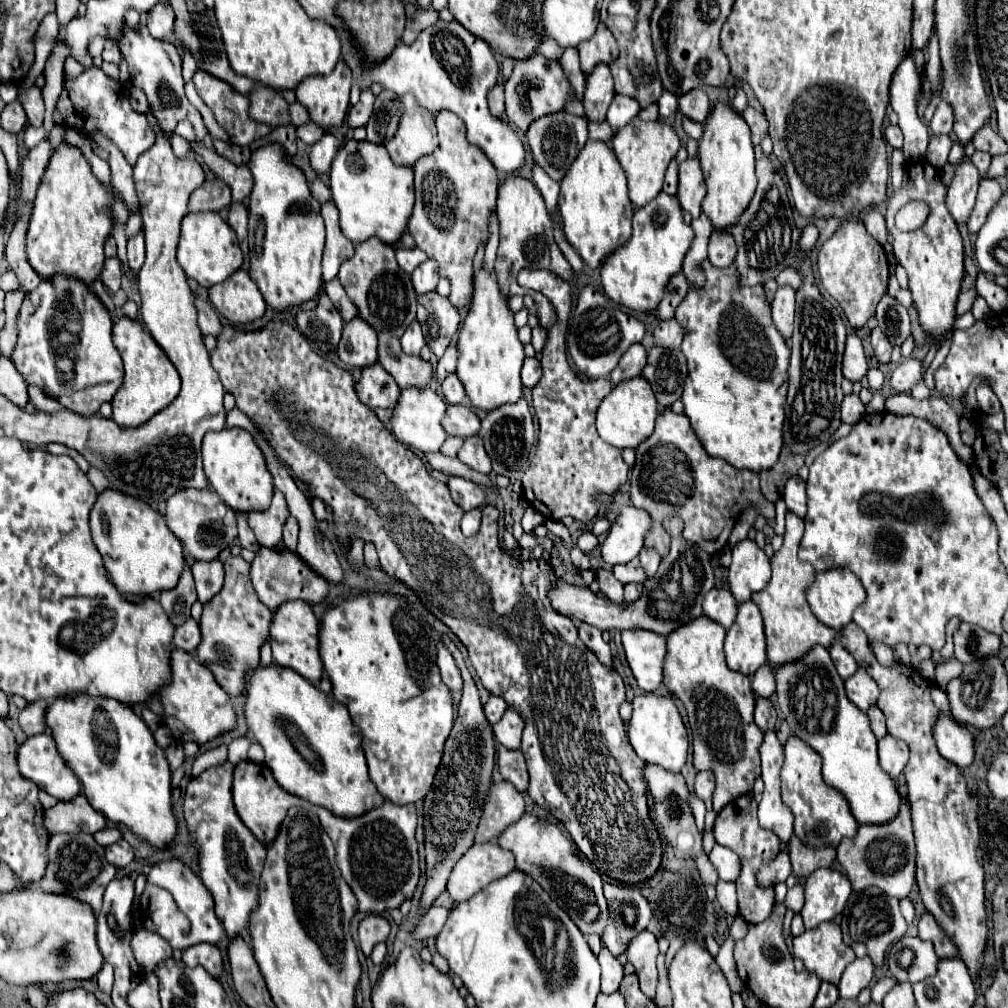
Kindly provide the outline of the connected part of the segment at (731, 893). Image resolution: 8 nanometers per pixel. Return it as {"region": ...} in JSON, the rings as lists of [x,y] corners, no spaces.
{"region":[[[717,882],[717,902],[721,906],[721,910],[729,916],[735,918],[739,914],[737,910],[737,894],[735,894],[735,882]]]}

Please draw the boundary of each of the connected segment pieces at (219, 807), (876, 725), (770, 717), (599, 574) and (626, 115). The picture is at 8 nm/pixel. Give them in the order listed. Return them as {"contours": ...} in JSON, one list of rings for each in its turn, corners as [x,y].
{"contours":[[[[227,760],[219,766],[205,770],[201,776],[193,778],[187,786],[185,802],[183,802],[185,824],[189,828],[189,834],[195,838],[195,844],[199,846],[199,876],[203,884],[209,888],[209,892],[213,894],[215,912],[217,912],[217,918],[223,922],[227,936],[241,934],[247,928],[249,912],[257,906],[257,888],[259,888],[259,878],[265,862],[265,846],[249,832],[249,828],[237,816],[237,810],[231,800],[233,798],[231,786],[233,786],[233,764]]],[[[873,704],[873,706],[867,710],[867,716],[869,716],[869,720],[871,720],[871,728],[873,728],[875,736],[881,740],[881,738],[887,734],[887,724],[885,724],[885,714],[883,714],[883,710],[881,710],[877,704]]],[[[755,694],[755,724],[765,732],[765,730],[773,730],[775,722],[777,722],[777,712],[773,702],[769,698]]],[[[605,568],[595,570],[595,580],[599,582],[599,590],[611,602],[623,602],[623,584]]],[[[615,94],[613,102],[611,102],[609,110],[607,110],[607,122],[613,128],[613,132],[617,132],[627,122],[631,122],[639,114],[639,110],[641,110],[639,102],[633,102],[633,98],[629,98],[629,96]]]]}

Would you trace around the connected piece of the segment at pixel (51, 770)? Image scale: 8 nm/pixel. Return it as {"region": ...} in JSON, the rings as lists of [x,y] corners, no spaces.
{"region":[[[49,732],[27,738],[19,746],[17,764],[23,778],[35,782],[57,800],[73,800],[79,794],[79,780],[59,756]]]}

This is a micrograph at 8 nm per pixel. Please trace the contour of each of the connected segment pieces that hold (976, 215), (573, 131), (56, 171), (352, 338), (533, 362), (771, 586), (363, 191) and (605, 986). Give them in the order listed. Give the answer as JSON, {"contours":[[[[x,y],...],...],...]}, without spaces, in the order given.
{"contours":[[[[989,178],[981,180],[979,194],[977,194],[977,204],[975,204],[975,210],[969,218],[969,232],[979,232],[985,218],[989,216],[989,212],[993,210],[993,206],[997,204],[997,200],[1001,196],[1003,196],[1003,190],[1001,190],[1001,184],[997,180],[989,180]]],[[[559,112],[559,114],[547,114],[537,118],[537,122],[533,122],[533,126],[529,126],[527,130],[527,142],[529,148],[533,152],[535,162],[553,178],[553,180],[561,180],[565,176],[565,172],[569,170],[571,162],[575,160],[577,152],[585,146],[587,142],[587,120],[579,118],[579,116],[571,116],[567,112]]],[[[61,142],[45,168],[37,188],[35,208],[27,230],[27,258],[41,278],[65,274],[91,284],[99,278],[105,254],[103,244],[111,234],[109,194],[91,172],[89,162],[77,146]]],[[[363,320],[345,322],[343,336],[337,348],[339,358],[347,366],[371,366],[377,362],[377,332]]],[[[525,358],[525,364],[523,364],[523,370],[521,370],[521,380],[523,380],[523,386],[529,386],[533,388],[539,380],[541,380],[541,364],[537,358]]],[[[787,512],[785,542],[781,550],[771,556],[771,568],[773,568],[771,580],[765,586],[765,590],[759,590],[751,598],[761,608],[761,614],[763,614],[765,636],[767,636],[767,658],[771,666],[779,666],[779,664],[799,658],[815,644],[829,648],[837,636],[837,632],[829,630],[825,624],[813,618],[813,612],[809,610],[809,604],[805,602],[805,590],[809,590],[809,582],[813,582],[815,570],[809,564],[799,562],[797,558],[797,548],[799,548],[801,538],[803,538],[803,520]]],[[[349,140],[339,148],[331,166],[331,194],[339,210],[341,230],[351,242],[365,242],[377,236],[383,242],[395,244],[407,228],[409,214],[413,210],[413,168],[397,166],[391,162],[385,146],[373,142]]],[[[603,946],[599,952],[599,964],[601,964],[601,992],[613,994],[623,978],[623,964],[617,962],[617,958]]]]}

